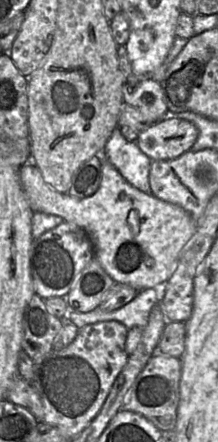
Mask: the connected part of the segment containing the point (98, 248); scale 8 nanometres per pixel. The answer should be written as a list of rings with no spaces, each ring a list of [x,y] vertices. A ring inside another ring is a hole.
[[[98,154],[102,162],[102,179],[95,194],[84,199],[60,193],[52,189],[43,179],[36,165],[24,164],[19,170],[20,182],[34,212],[43,212],[61,216],[64,221],[73,222],[89,234],[94,245],[94,256],[109,276],[118,283],[128,284],[138,291],[146,288],[163,288],[174,271],[184,246],[196,231],[196,222],[182,207],[145,193],[131,185],[119,171],[105,158]]]

